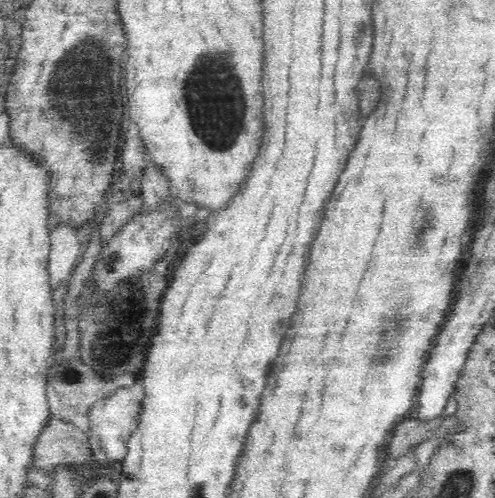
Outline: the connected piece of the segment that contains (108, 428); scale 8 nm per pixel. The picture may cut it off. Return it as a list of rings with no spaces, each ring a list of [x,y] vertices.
[[[136,378],[132,386],[115,388],[106,398],[90,407],[90,431],[100,438],[102,450],[112,462],[122,462],[127,451],[127,440],[138,426],[143,388],[142,379]]]

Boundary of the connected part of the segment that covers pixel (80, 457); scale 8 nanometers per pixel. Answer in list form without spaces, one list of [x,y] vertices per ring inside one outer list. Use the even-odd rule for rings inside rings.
[[[50,412],[47,423],[41,428],[31,448],[31,460],[33,460],[32,464],[36,468],[50,476],[51,470],[56,465],[72,463],[72,467],[78,467],[78,469],[84,467],[86,469],[89,468],[93,459],[86,433],[80,431],[72,421],[62,419],[62,417]]]

